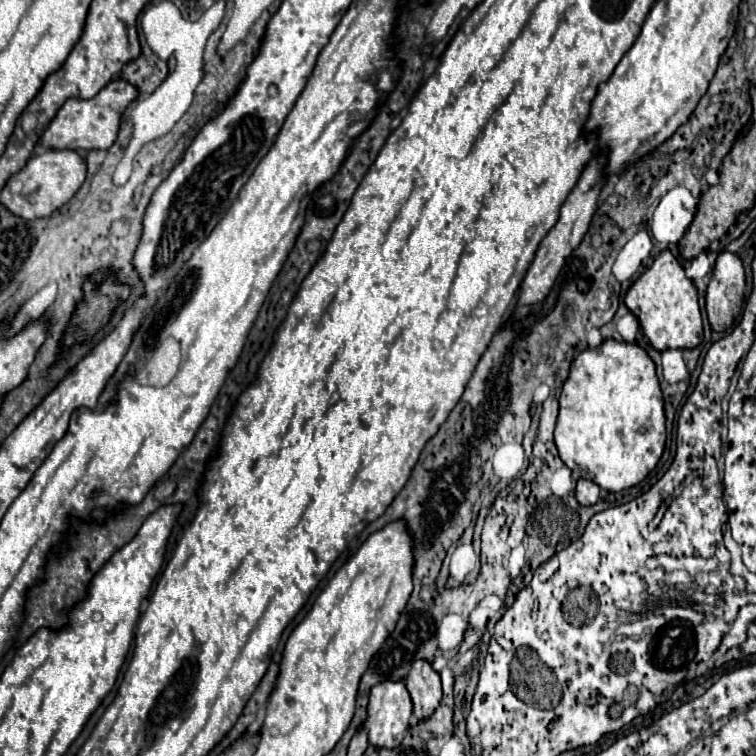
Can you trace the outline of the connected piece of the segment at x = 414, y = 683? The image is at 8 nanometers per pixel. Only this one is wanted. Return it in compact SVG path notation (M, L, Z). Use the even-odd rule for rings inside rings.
M415 660L405 678L405 684L413 696L413 714L421 720L429 718L443 698L439 672L433 670L429 660Z

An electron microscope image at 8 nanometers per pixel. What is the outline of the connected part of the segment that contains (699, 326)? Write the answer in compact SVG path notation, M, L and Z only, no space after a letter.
M663 250L655 262L639 276L639 280L627 290L625 304L639 318L645 336L659 352L669 348L697 348L703 340L703 318L699 310L697 288L685 276L683 266L669 250Z

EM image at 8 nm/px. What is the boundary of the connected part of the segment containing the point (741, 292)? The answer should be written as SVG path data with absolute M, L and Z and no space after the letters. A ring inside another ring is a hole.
M723 250L707 286L707 316L715 332L727 332L745 300L745 268L737 254Z

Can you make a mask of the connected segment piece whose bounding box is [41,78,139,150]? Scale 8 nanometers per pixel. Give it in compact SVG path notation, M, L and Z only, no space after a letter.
M117 78L117 80L109 82L95 98L89 98L89 100L69 98L57 112L53 124L49 124L49 128L43 132L41 144L49 146L49 148L57 148L57 150L61 150L61 148L109 150L113 146L113 142L117 140L121 116L123 116L125 108L133 100L137 100L137 96L139 96L139 92L137 92L137 88L133 88L133 84L129 84L123 78Z

